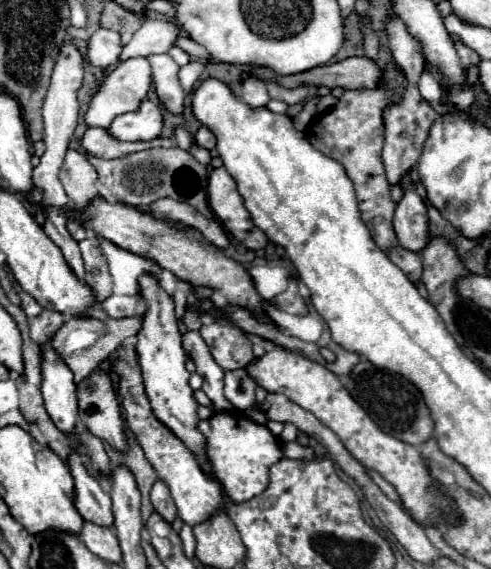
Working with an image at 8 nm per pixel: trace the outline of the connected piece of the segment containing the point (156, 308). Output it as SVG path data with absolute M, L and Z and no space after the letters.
M145 272L139 276L139 286L141 286L141 300L145 302L145 312L143 312L143 322L141 330L137 332L137 356L139 356L139 366L143 372L143 384L145 392L151 400L151 408L155 416L179 438L185 442L185 446L197 456L201 468L205 472L211 472L211 466L205 458L205 436L197 430L197 402L193 398L193 390L189 386L189 372L185 368L185 350L181 346L181 332L177 326L177 316L175 316L175 304L173 298L159 286L157 278L153 272Z

